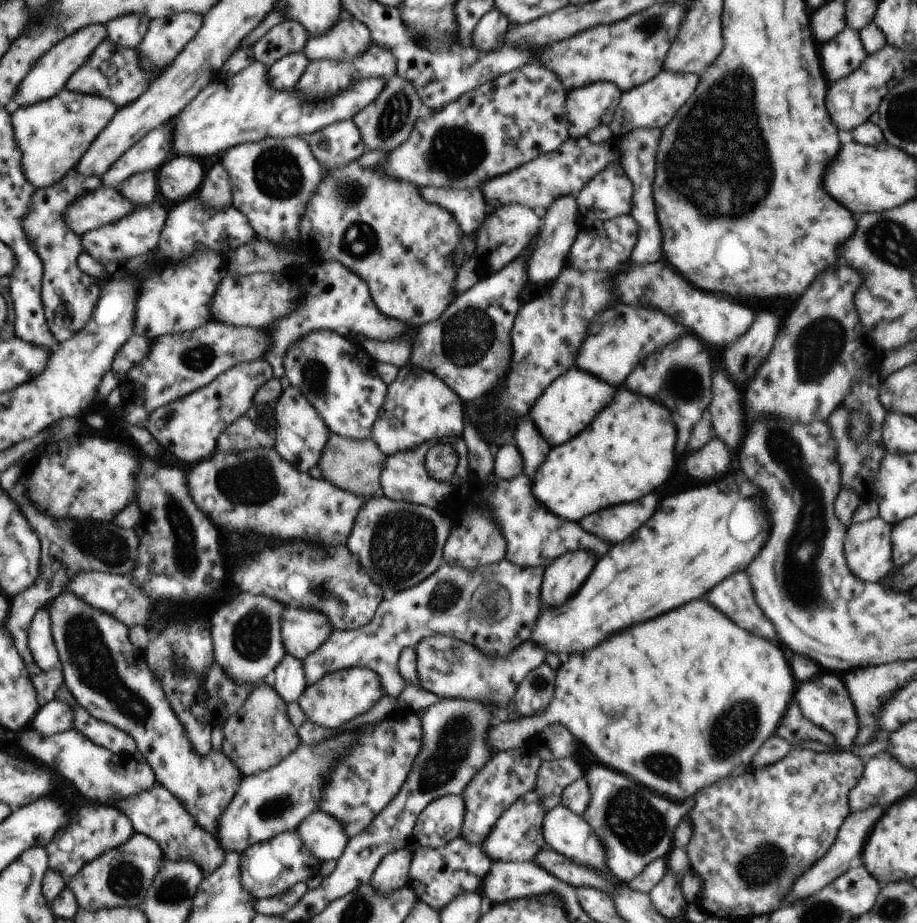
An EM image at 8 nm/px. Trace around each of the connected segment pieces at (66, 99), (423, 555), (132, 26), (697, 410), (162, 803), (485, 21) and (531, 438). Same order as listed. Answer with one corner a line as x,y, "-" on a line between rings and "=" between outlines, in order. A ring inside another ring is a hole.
66,88
51,99
11,112
15,136
23,151
23,171
35,188
51,187
66,178
116,114
118,108
112,101
=
378,494
368,498
358,511
356,524
346,546
352,554
356,554
358,562
362,568
366,568
366,574
374,584
392,592
408,590
434,574
442,562
442,546
450,536
450,520
444,516
446,510
=
138,14
121,16
108,22
108,40
115,45
136,50
143,42
150,24
148,16
138,16
=
684,334
682,338
676,338
668,346
660,348
658,352
646,356
640,362
640,366
632,370
632,374
626,380
626,386
632,392
652,396
662,404
668,404
668,410
672,410
672,418
678,426
678,452
682,452
690,440
692,426
699,422
712,400
710,356
696,336
=
156,783
154,788
140,793
140,796
130,797
125,801
111,801
108,806
114,806
123,813
128,812
128,817
132,816
132,822
136,820
135,832
144,833
160,844
166,860
193,861
205,873
212,874
224,862
226,850
220,846
216,836
198,826
188,812
184,814
180,800
172,794
162,784
=
496,9
488,11
476,25
472,33
472,44
480,52
492,52
504,46
506,30
508,30
507,16
502,16
=
528,416
520,418
517,424
518,432
516,432
516,438
514,438
514,445
522,456
524,474
532,478
536,474
536,470
540,468
540,464
544,462
550,448
544,442
544,438
536,432
536,428
528,420

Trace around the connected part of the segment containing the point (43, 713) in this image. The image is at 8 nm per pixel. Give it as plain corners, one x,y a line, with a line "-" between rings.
51,700
44,708
39,707
30,728
34,728
43,737
52,737
72,729
73,718
73,707
59,700

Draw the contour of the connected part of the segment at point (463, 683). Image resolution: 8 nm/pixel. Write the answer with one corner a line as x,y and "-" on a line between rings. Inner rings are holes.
452,636
424,638
416,645
415,651
418,660
417,675
424,690
437,694
441,699
476,700
482,704
506,706
506,708
512,702
520,680
524,680
526,674
538,668
546,658
546,650
544,648
540,650
540,646
536,646
530,640
526,640
524,644
514,648
508,656
502,658
490,658
472,644
456,640
-
448,648
450,654
454,656
454,662
448,662

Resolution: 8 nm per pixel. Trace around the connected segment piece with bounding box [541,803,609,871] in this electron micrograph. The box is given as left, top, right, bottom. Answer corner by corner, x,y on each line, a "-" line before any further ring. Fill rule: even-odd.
562,803
547,811
541,833
546,846
570,860
599,871
609,871
599,836
582,816

